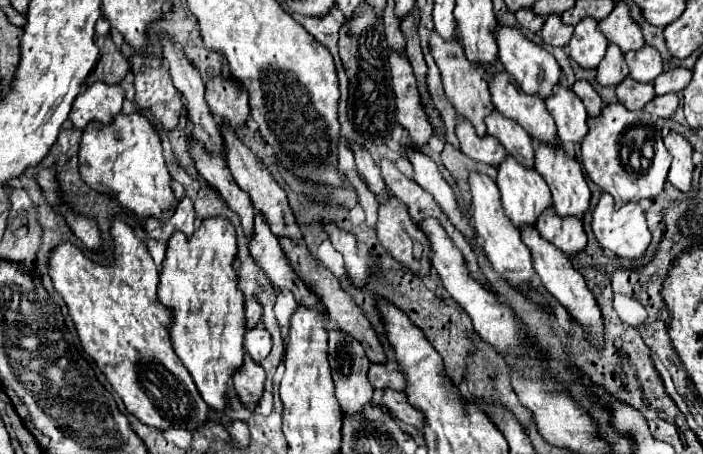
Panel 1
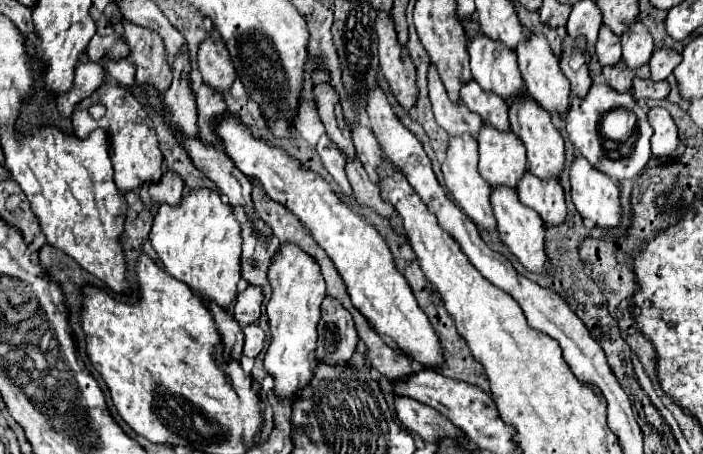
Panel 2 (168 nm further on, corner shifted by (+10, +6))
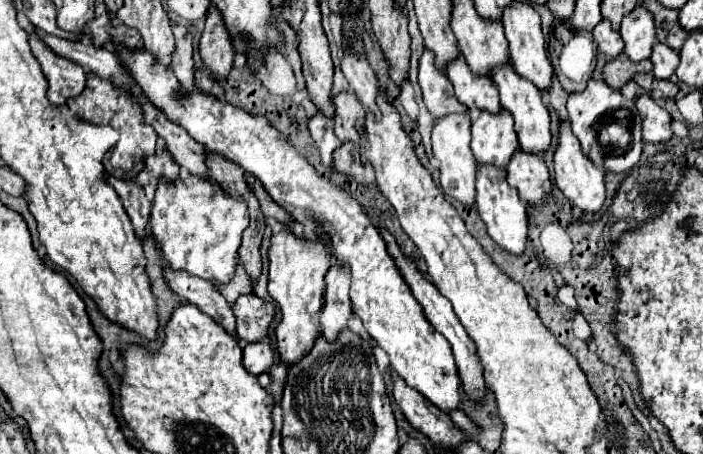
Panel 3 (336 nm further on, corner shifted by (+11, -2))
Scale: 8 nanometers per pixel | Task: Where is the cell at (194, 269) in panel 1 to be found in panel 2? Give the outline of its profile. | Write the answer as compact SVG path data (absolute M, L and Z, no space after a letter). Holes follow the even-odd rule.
M204 187L190 191L178 207L160 205L152 223L150 243L168 275L186 283L202 297L204 303L216 301L228 313L238 295L240 233L240 223L236 221L230 205L224 203L214 189Z

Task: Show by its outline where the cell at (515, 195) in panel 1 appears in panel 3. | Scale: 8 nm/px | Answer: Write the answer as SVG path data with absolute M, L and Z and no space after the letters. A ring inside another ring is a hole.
M501 109L501 113L485 113L481 111L479 119L473 121L473 139L471 139L471 151L479 163L493 163L497 167L507 167L513 151L517 149L517 135L513 131L513 117Z

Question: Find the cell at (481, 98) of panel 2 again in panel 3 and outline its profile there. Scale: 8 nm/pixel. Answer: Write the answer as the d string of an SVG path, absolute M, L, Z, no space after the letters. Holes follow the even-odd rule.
M461 55L449 61L445 69L449 81L455 87L455 95L463 105L467 105L469 109L475 105L477 109L485 109L491 113L501 111L499 93L493 81L489 77L477 77L477 73L473 73L469 65L465 65L465 59Z

